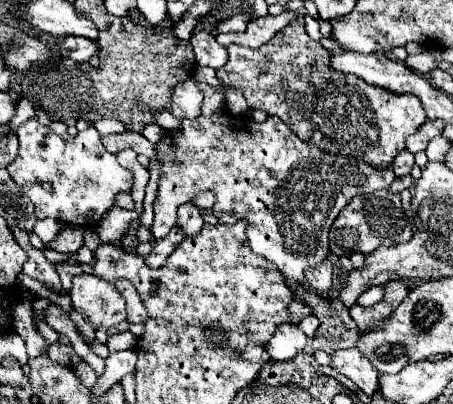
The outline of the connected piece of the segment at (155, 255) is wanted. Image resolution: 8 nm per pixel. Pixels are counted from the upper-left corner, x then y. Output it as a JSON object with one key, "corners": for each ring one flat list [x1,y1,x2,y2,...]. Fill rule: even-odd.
{"corners":[[175,225,175,229,171,229,171,233,169,233,167,237,155,241,153,251,145,257,147,265,151,265,153,269,155,269,155,267,163,267,163,265,167,263,169,255,177,249,177,245,179,245,183,239,185,239,185,237,183,237,183,231]]}

